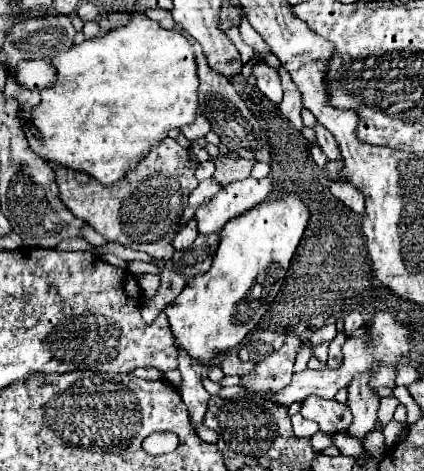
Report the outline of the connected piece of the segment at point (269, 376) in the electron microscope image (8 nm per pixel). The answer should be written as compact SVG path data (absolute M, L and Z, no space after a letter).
M286 332L286 340L284 340L282 348L276 350L266 360L262 360L252 374L242 376L242 386L248 390L254 390L254 392L282 390L292 380L294 358L296 358L300 346L302 346L302 340L294 332Z

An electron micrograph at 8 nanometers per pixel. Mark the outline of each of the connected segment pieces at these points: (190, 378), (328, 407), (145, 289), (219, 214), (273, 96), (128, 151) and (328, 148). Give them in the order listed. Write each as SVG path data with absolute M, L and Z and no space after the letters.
M178 350L178 362L180 362L178 370L182 374L182 384L180 384L178 392L188 408L188 416L190 416L194 430L198 430L198 426L204 422L206 404L210 400L210 394L202 386L202 364L192 360L182 350Z
M308 396L302 402L300 414L306 420L316 422L320 426L320 432L324 432L324 434L346 432L352 422L352 414L346 404L340 404L336 400L318 398L318 396Z
M142 274L140 280L138 280L140 288L142 288L142 296L144 298L152 298L158 290L158 284L160 284L160 278L158 274Z
M268 174L262 180L246 178L246 180L228 184L218 192L218 196L214 196L212 200L208 200L198 208L196 212L198 230L202 234L218 232L232 218L242 216L250 208L272 198L272 192L274 192L272 174Z
M258 60L252 68L252 76L256 78L256 86L268 100L272 100L274 104L282 102L282 86L276 68L270 68L264 60Z
M134 16L124 28L84 40L82 44L56 54L54 68L58 70L58 86L44 90L42 102L24 114L42 136L36 140L26 132L28 144L44 160L54 160L66 168L86 172L104 186L118 184L118 180L122 180L128 170L134 170L146 158L146 152L160 144L172 128L192 124L200 114L200 82L190 40L180 30L166 30L148 16Z
M318 124L314 130L316 130L316 136L318 136L318 146L320 146L322 152L328 156L328 160L342 160L334 136L330 136L330 132L328 132L322 124Z

